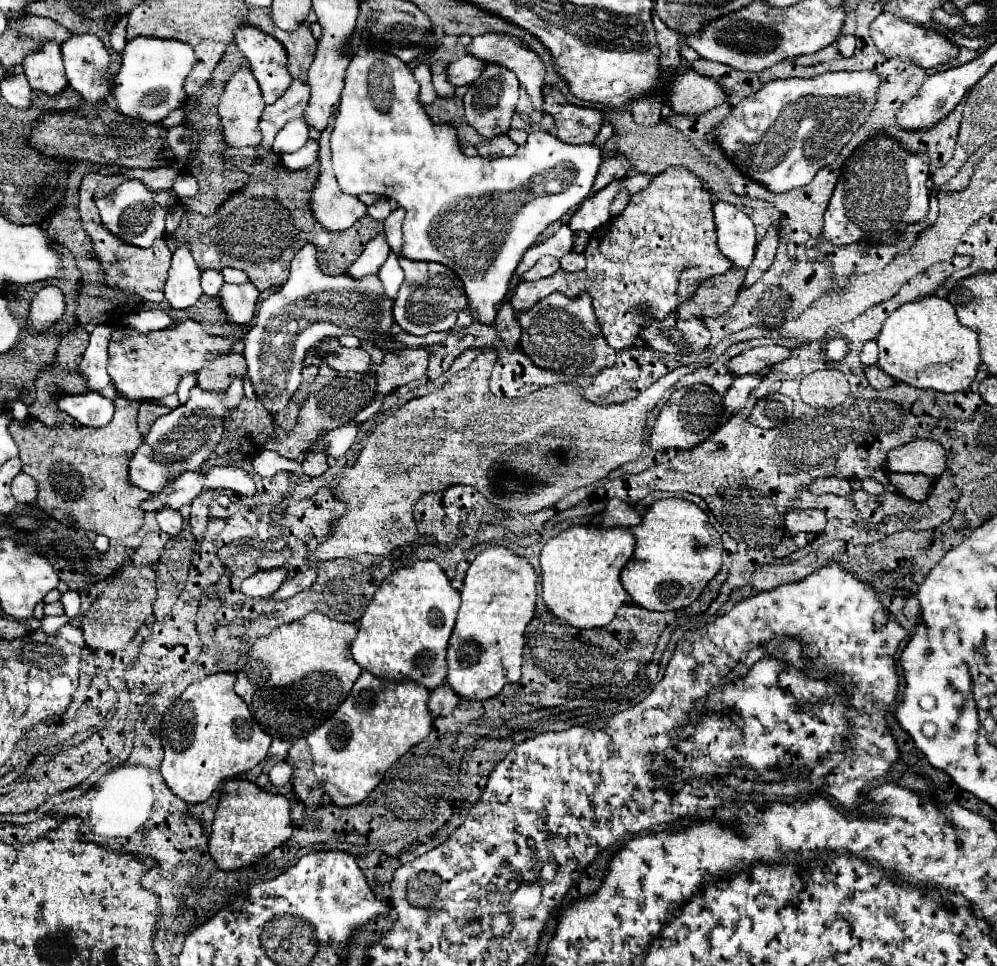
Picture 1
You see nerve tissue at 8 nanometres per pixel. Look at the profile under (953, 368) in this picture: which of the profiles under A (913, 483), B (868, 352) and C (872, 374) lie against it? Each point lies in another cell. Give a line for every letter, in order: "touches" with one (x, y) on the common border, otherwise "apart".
A: apart
B: touches (878, 351)
C: touches (886, 374)

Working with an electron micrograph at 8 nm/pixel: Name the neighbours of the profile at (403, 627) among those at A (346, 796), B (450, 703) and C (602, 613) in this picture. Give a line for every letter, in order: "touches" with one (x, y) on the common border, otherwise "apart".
A: touches (397, 680)
B: touches (438, 685)
C: apart

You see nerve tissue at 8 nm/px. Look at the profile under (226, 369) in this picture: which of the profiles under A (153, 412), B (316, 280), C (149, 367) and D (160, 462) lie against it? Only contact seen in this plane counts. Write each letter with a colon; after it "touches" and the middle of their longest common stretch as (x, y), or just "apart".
A: apart
B: touches (246, 363)
C: touches (211, 361)
D: touches (221, 390)

